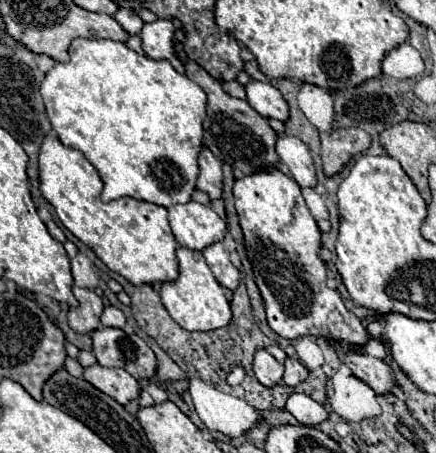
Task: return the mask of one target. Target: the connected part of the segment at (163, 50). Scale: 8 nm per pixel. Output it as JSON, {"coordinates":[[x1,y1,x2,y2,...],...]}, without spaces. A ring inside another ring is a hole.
{"coordinates":[[157,19,153,23,145,23,141,33,139,33,139,37,143,41,143,51,151,59,157,59,157,61,159,59,167,59,183,75,185,67,183,67,183,63,175,55,173,35,175,35,175,27,167,19]]}

